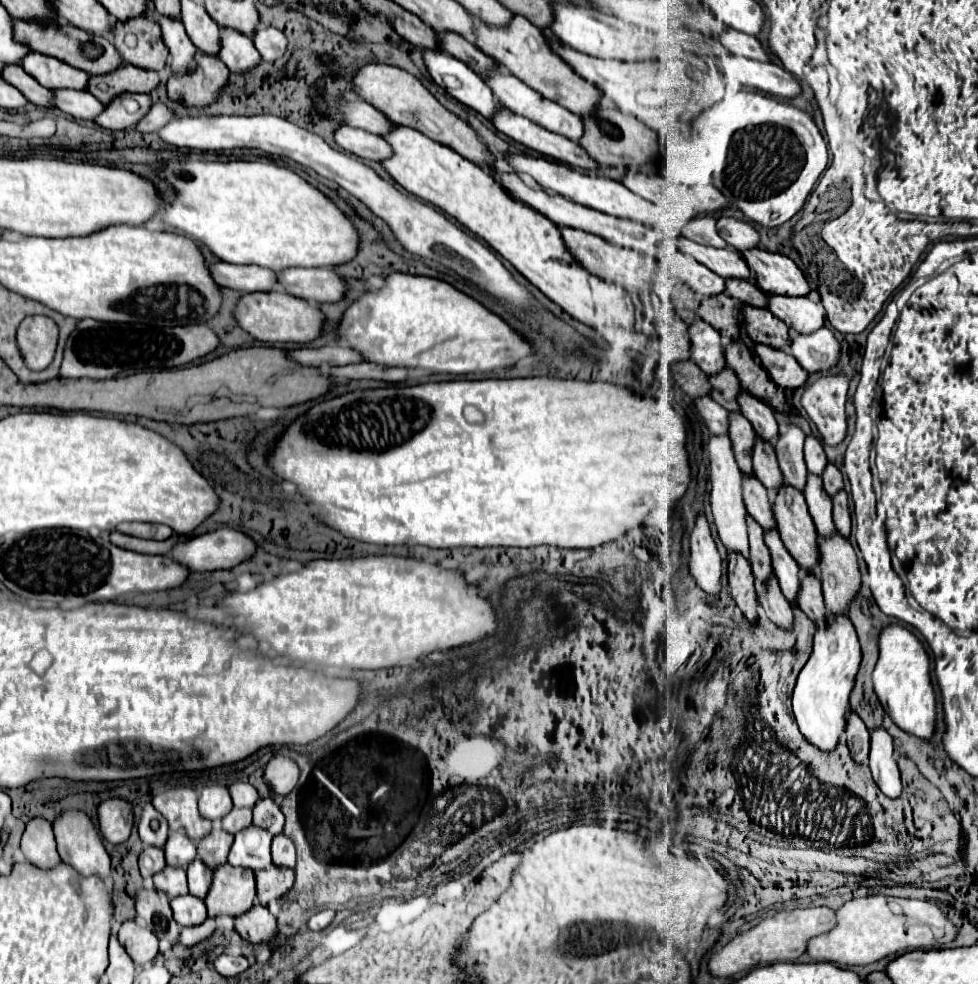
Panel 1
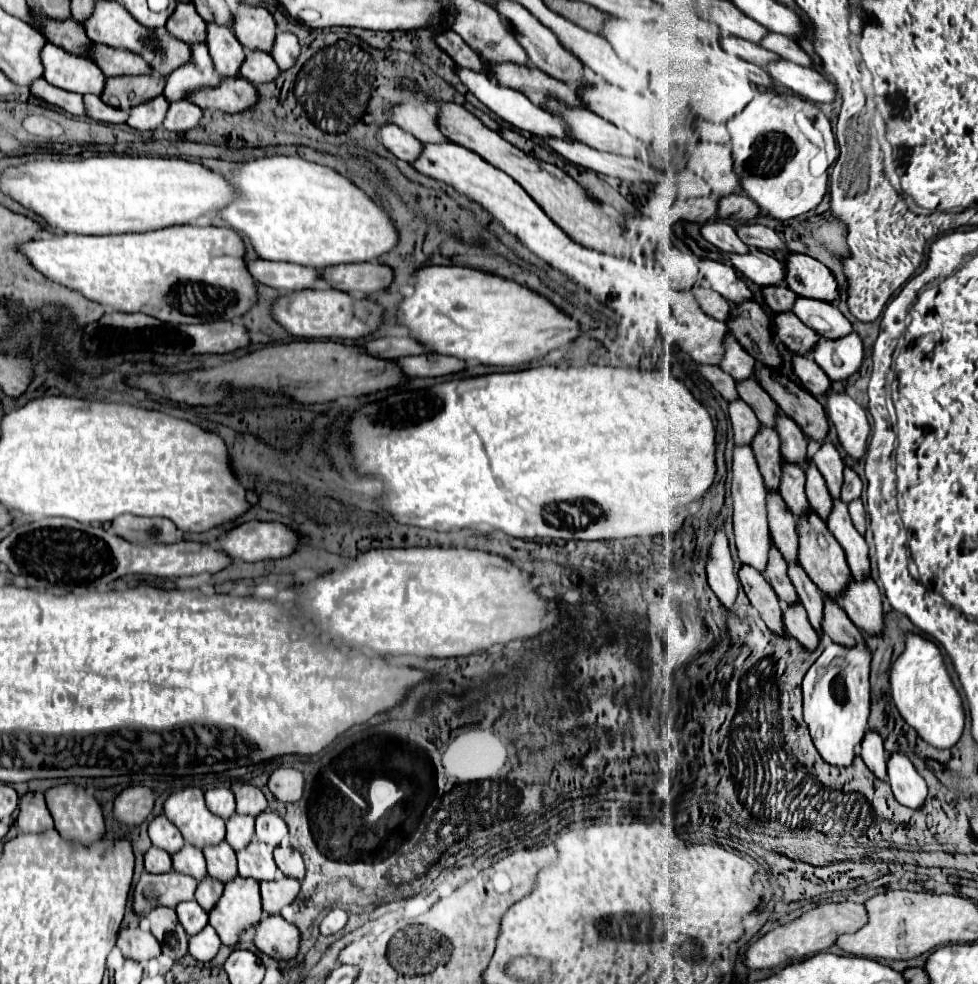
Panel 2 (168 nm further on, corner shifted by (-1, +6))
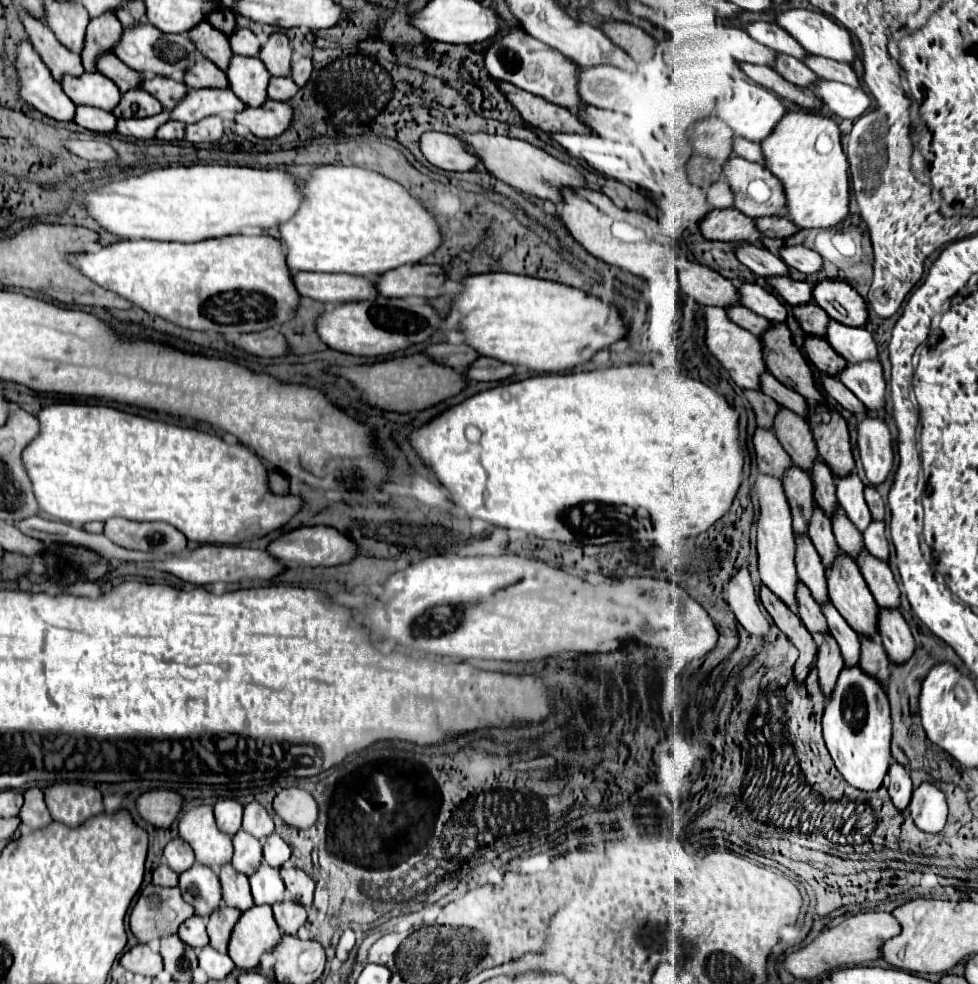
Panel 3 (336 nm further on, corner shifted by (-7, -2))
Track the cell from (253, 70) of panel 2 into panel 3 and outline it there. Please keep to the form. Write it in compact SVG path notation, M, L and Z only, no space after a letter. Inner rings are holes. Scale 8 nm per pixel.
M270 77L268 97L276 99L276 101L288 101L296 91L298 91L298 87L290 77Z

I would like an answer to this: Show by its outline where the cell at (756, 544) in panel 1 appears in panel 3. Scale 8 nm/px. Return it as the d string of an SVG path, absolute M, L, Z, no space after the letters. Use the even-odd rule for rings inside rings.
M800 581L796 585L796 603L798 603L798 617L802 619L802 623L806 625L806 629L810 633L826 633L828 631L828 625L820 611L820 605L812 599L808 587Z

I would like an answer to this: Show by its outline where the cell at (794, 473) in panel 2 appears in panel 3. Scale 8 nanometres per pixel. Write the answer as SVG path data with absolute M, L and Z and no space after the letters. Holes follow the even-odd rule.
M816 505L812 511L812 519L808 523L808 537L814 543L818 555L822 557L824 567L828 567L834 557L838 555L838 547L836 547L836 539L832 535L832 527L830 527L830 517Z

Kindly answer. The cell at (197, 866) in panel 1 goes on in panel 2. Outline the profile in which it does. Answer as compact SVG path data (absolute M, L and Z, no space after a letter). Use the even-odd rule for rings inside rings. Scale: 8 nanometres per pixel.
M204 879L202 883L198 883L198 889L196 889L196 901L200 903L200 907L208 913L216 903L218 899L222 897L222 891L224 891L224 885L218 883L216 879Z

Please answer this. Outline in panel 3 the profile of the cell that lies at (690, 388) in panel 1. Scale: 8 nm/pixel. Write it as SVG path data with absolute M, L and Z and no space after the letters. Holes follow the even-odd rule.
M744 389L742 391L744 399L748 401L748 405L752 407L754 415L756 415L756 423L758 427L766 427L770 429L772 427L772 421L774 421L774 415L778 411L778 403L766 395L762 395L760 391L752 391L752 389Z

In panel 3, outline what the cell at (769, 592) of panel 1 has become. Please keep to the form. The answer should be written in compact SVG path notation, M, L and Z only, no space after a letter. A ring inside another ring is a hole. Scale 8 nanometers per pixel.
M824 633L822 641L818 645L818 653L816 653L816 669L818 669L820 687L822 687L824 695L832 693L836 677L842 667L844 667L844 659L840 655L840 649L838 649L834 637Z

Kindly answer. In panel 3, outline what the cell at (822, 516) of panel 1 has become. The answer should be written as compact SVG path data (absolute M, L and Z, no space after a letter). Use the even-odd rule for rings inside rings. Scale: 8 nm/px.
M860 551L856 555L856 563L860 567L862 577L866 579L866 585L870 587L876 603L880 607L898 607L900 603L900 589L894 581L894 575L882 559L876 559L870 551Z

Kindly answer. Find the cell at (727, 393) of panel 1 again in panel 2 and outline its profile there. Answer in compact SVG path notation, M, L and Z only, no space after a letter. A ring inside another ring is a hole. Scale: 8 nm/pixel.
M746 379L746 383L738 383L738 393L740 399L746 401L754 413L758 415L760 423L766 427L776 427L776 417L780 413L778 403L760 387L760 383L756 379Z

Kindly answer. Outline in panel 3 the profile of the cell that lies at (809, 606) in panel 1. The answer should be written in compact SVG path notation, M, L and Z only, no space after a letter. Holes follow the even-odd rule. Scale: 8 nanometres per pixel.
M860 635L860 663L858 667L876 677L882 685L888 681L888 673L890 673L890 659L882 647L882 643L874 641L872 637L864 637Z

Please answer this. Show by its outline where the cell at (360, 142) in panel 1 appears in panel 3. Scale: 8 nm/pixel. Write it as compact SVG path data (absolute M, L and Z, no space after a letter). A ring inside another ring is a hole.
M426 131L420 137L418 145L426 161L444 171L468 171L478 163L478 159L472 153L460 147L462 143L456 137L446 133Z

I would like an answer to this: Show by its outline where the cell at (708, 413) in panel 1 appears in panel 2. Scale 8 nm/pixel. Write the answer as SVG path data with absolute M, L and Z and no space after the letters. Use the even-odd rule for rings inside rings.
M744 401L730 403L728 411L730 411L732 429L734 429L734 441L738 445L750 445L752 439L756 437L756 433L760 431L762 423L758 421L758 417L750 409L750 405L746 405Z

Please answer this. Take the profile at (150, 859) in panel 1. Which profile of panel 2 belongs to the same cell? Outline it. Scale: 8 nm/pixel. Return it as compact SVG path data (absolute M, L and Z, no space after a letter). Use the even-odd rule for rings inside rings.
M158 847L148 849L148 853L144 855L144 863L146 863L148 873L168 873L168 871L172 871L170 855L166 851L158 849Z

